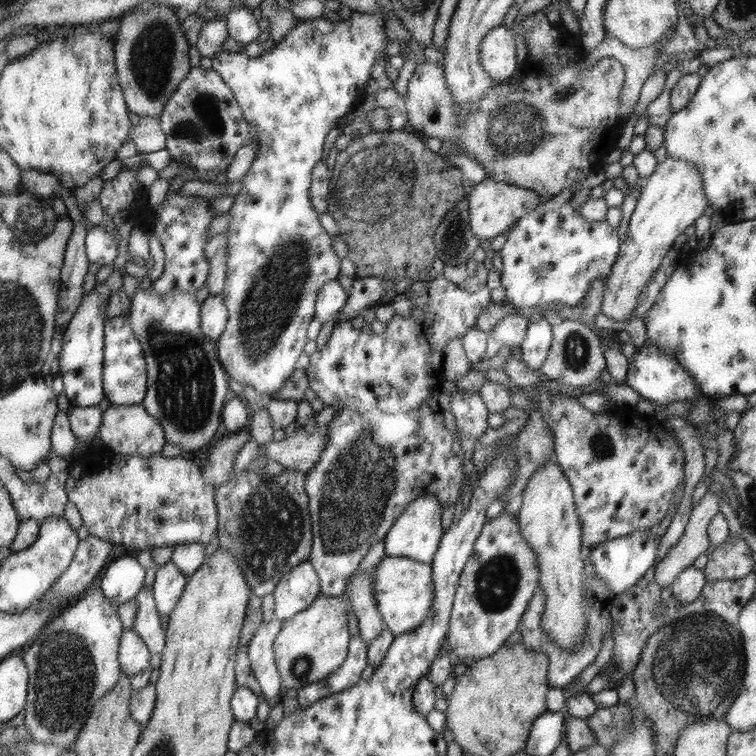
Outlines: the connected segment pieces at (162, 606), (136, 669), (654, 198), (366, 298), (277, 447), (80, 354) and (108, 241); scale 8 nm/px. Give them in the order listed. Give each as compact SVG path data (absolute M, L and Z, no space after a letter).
M171 560L158 566L155 580L150 587L155 598L156 610L162 616L168 616L177 608L177 602L188 584L188 578L189 576Z
M125 629L119 650L121 670L131 678L150 668L150 651L147 644L132 629Z
M667 156L656 170L646 177L629 221L626 240L621 240L621 256L605 280L601 314L616 322L626 322L638 307L639 297L666 253L677 246L682 232L704 215L709 201L705 195L700 167L687 160Z
M376 277L354 278L338 321L351 321L369 307L379 305L381 297L385 294L382 281L383 279Z
M330 424L317 428L312 434L307 434L299 428L284 440L272 440L259 446L259 452L270 460L282 464L283 468L302 471L307 474L321 458L325 446L329 442Z
M95 290L84 294L80 307L76 309L74 317L63 330L62 351L58 356L58 375L63 380L63 393L66 394L70 405L74 407L96 406L104 400L104 372L105 372L105 328L107 325L106 308L108 299L102 298Z
M104 226L90 227L85 236L88 260L102 266L114 262L118 254L118 245L116 238L107 233Z

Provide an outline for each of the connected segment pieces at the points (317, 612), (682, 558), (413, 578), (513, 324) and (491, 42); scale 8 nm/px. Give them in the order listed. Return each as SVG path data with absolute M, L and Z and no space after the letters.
M321 595L308 609L286 620L274 644L277 666L284 689L296 690L322 681L344 664L349 654L350 632L346 628L348 608L342 596Z
M708 491L701 502L693 506L690 520L680 540L668 550L666 556L656 565L653 582L658 587L671 586L682 571L693 567L694 560L700 554L706 553L706 549L711 544L707 526L712 517L720 513L719 503L720 495Z
M385 555L376 565L373 582L376 585L377 609L380 610L385 626L394 636L409 633L428 620L436 590L431 563Z
M510 314L500 320L496 327L488 333L486 355L482 360L494 359L504 346L510 349L514 349L514 346L521 346L528 326L529 320L518 314Z
M507 26L493 28L481 44L481 65L495 80L504 83L516 72L516 46Z

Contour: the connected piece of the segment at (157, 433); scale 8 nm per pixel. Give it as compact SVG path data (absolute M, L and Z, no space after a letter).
M141 404L109 406L102 413L102 418L102 424L97 436L102 440L106 451L112 450L114 453L120 454L150 456L161 452L166 442L168 442L165 438L165 428Z

